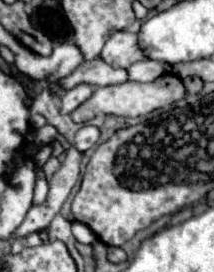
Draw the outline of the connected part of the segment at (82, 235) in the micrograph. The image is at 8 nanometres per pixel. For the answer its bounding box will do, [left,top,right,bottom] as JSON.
[71,222,98,245]

